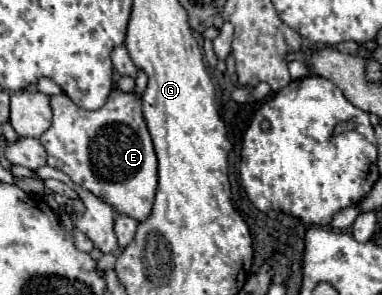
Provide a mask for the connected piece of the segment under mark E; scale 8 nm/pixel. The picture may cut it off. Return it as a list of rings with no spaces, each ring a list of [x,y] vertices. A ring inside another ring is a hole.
[[[114,86],[100,110],[84,110],[66,94],[52,96],[50,104],[54,120],[50,130],[40,136],[40,142],[48,152],[48,166],[68,174],[74,184],[108,202],[116,212],[138,222],[146,220],[152,212],[158,186],[158,164],[142,116],[142,100],[134,92],[126,94]]]

